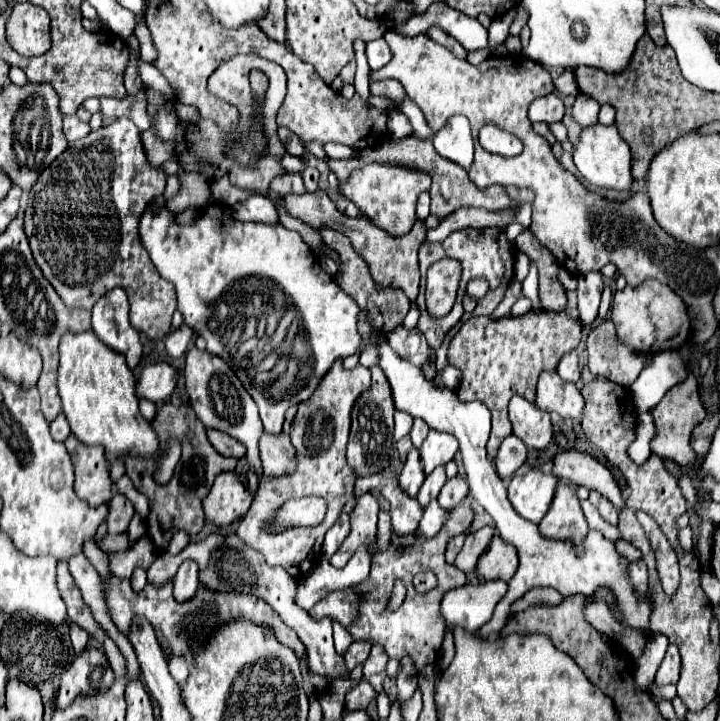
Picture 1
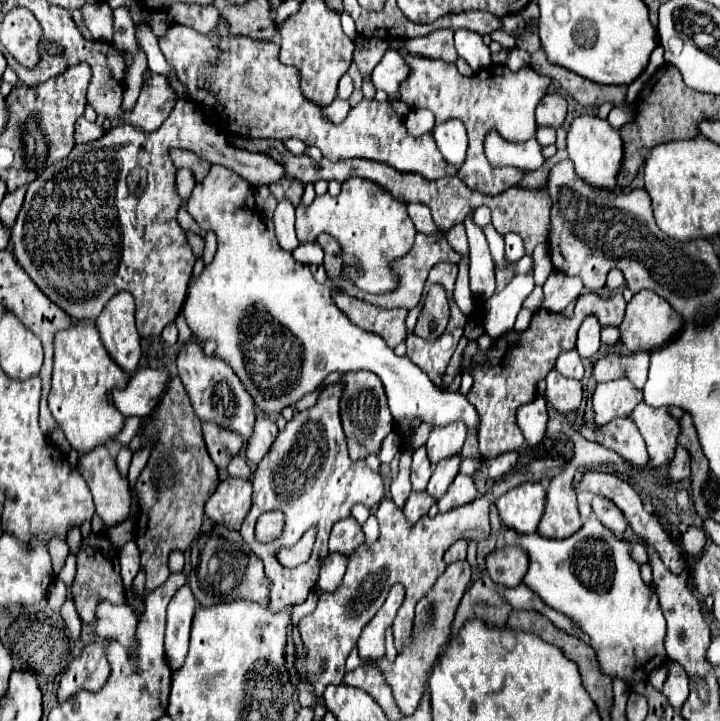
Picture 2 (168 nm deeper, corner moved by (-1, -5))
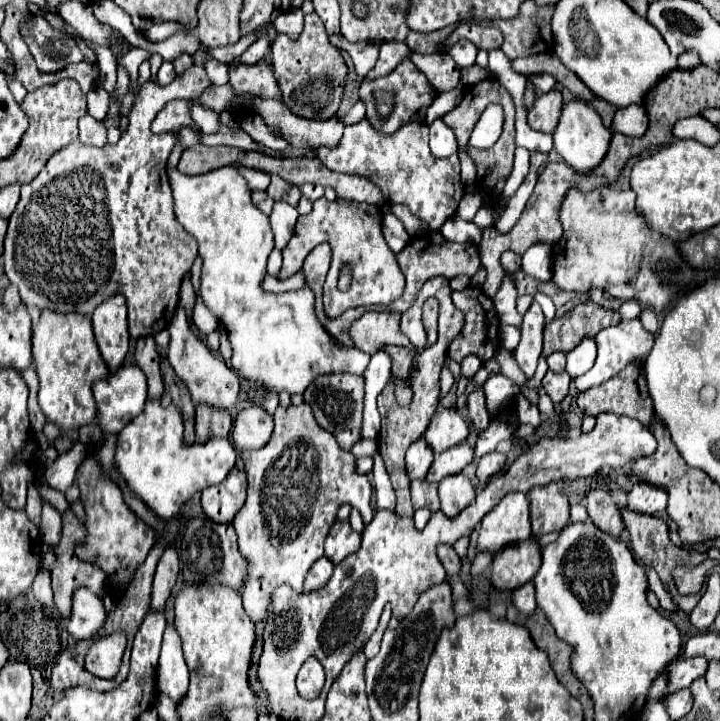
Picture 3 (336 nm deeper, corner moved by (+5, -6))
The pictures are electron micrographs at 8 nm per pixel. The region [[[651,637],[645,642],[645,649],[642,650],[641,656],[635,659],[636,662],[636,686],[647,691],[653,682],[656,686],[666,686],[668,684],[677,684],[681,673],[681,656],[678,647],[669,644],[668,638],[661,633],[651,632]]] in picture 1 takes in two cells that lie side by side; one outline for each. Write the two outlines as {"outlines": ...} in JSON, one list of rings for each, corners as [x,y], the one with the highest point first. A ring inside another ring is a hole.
{"outlines":[[[[651,632],[651,637],[645,642],[645,649],[641,656],[635,659],[636,662],[636,686],[647,691],[655,682],[655,675],[660,668],[662,660],[669,646],[668,638],[661,633]]],[[[669,644],[664,660],[662,660],[660,668],[655,675],[656,686],[677,684],[680,673],[681,656],[679,649],[676,645]]]]}

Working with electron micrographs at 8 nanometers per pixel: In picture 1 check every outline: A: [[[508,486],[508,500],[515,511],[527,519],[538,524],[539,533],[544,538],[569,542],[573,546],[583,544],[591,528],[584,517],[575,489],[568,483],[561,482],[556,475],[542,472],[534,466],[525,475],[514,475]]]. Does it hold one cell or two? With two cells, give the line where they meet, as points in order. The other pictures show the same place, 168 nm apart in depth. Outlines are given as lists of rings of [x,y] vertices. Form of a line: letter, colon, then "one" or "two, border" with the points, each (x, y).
A: two, border (560, 481), (556, 485), (548, 510), (539, 520), (538, 524)

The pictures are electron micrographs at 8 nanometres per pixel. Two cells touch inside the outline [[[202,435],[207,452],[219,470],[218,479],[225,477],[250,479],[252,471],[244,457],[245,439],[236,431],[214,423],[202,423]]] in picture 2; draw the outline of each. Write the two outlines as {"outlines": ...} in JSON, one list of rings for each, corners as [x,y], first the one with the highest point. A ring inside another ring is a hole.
{"outlines":[[[[209,422],[202,423],[202,435],[207,452],[212,462],[217,466],[217,470],[219,470],[218,479],[224,480],[225,477],[228,477],[227,465],[230,462],[231,455],[237,455],[243,452],[245,439],[236,431],[229,430],[228,428],[221,428],[221,426]]],[[[243,453],[231,455],[230,462],[227,465],[228,477],[247,478],[250,479],[252,471],[246,462],[246,457]]]]}

